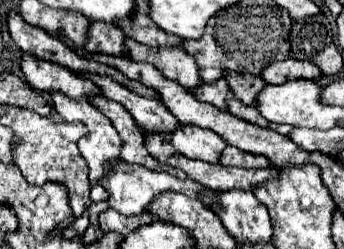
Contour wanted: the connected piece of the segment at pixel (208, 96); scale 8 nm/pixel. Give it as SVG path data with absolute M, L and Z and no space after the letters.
M217 79L213 83L201 83L199 87L193 89L193 95L197 99L201 99L203 103L211 103L215 107L219 107L221 111L227 111L225 107L225 99L229 97L229 85L225 83L225 79Z

